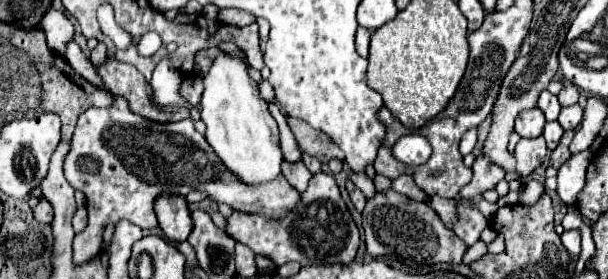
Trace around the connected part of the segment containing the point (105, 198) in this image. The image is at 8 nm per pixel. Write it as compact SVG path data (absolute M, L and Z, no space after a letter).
M114 99L112 107L90 107L78 117L78 125L72 137L70 151L64 159L64 177L74 187L86 195L88 205L88 227L74 237L74 261L84 263L102 251L102 233L108 223L118 225L122 219L142 227L154 229L154 201L162 193L168 195L188 195L190 191L202 191L206 197L230 205L234 211L242 213L258 213L266 219L284 219L288 211L292 211L300 203L300 193L284 179L266 183L266 185L242 185L214 155L204 135L200 135L192 119L184 119L178 123L154 123L148 121L128 109L124 99Z

